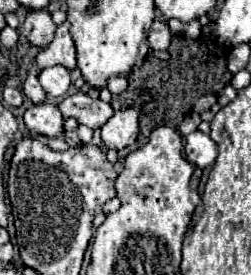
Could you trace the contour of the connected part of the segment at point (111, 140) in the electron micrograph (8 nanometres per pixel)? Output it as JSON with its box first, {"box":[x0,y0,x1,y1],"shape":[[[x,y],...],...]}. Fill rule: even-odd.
{"box":[102,108,140,150],"shape":[[[136,108],[118,110],[104,126],[102,126],[102,144],[106,150],[122,150],[136,142],[138,138],[138,118],[140,112]]]}

